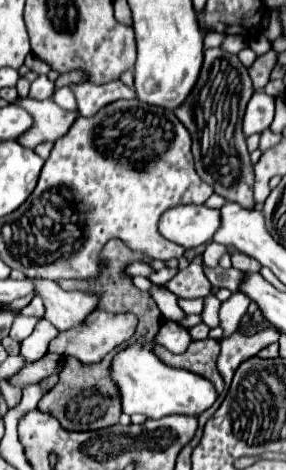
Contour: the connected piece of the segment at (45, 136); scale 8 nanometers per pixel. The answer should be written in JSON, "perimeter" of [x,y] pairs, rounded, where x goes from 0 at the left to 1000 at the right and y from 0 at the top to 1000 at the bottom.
{"perimeter":[[[73,209],[59,217],[80,226],[94,238],[108,238],[122,255],[122,272],[94,281],[94,289],[66,294],[66,306],[87,315],[122,315],[143,302],[192,302],[213,289],[234,285],[248,264],[269,255],[269,234],[234,238],[206,230],[178,209],[164,213],[108,213],[108,209]]]}

